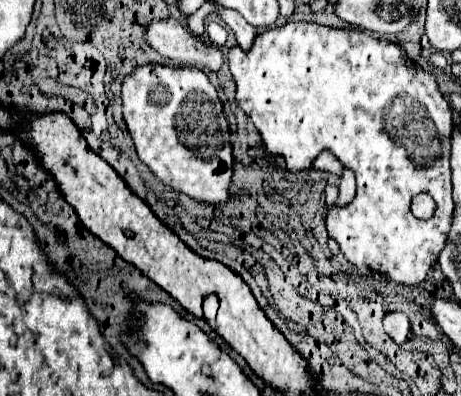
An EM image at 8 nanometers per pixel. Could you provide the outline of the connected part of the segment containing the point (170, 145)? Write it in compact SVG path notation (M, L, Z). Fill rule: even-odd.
M140 65L124 77L120 99L138 157L162 183L202 203L228 201L232 181L230 129L222 115L222 103L214 101L218 91L200 69ZM196 141L206 141L206 149Z

